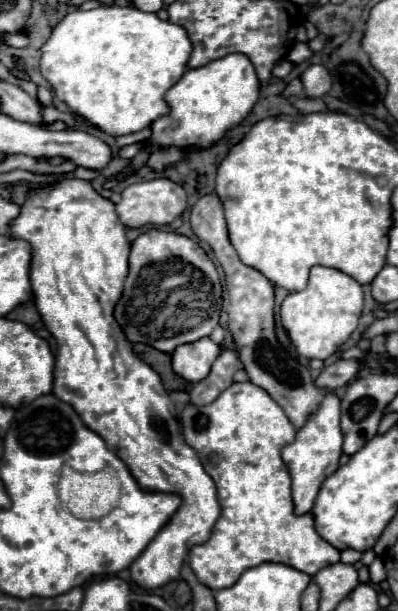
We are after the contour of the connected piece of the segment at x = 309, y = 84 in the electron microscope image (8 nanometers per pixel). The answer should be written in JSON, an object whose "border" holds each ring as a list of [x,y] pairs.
{"border":[[[309,66],[303,74],[301,74],[301,82],[303,82],[303,88],[305,88],[305,94],[307,98],[321,98],[329,92],[331,88],[331,78],[329,78],[329,72],[325,66]]]}

